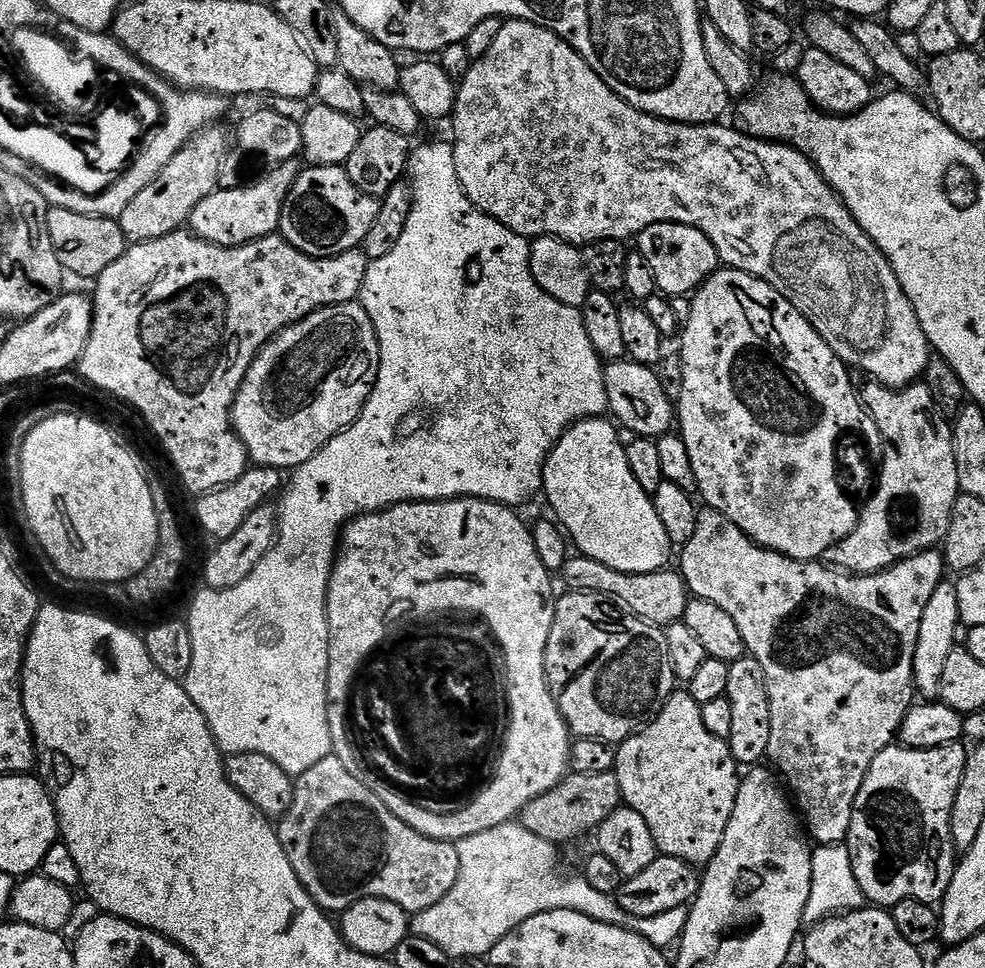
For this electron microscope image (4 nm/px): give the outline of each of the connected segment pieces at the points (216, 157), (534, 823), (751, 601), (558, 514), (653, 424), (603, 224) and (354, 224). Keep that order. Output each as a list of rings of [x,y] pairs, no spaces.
[[[213,126],[205,128],[185,148],[178,150],[178,154],[174,154],[174,158],[170,158],[170,162],[162,166],[162,174],[158,174],[158,178],[154,178],[150,186],[145,186],[118,217],[122,234],[126,234],[129,242],[141,244],[181,231],[187,225],[190,214],[194,214],[194,206],[198,206],[202,198],[216,191],[220,174],[224,171],[224,155],[228,148],[230,152],[229,133],[227,136],[220,126]]]
[[[615,771],[606,774],[578,774],[572,772],[565,775],[564,779],[558,782],[546,794],[534,798],[527,806],[520,811],[518,823],[530,834],[538,834],[550,846],[561,846],[576,840],[579,836],[595,833],[614,810],[621,807],[620,787]]]
[[[705,507],[703,510],[697,511],[694,538],[690,538],[690,542],[682,545],[681,552],[684,553],[680,556],[678,571],[684,577],[684,583],[687,584],[689,593],[697,600],[714,602],[714,606],[726,610],[726,614],[730,614],[730,618],[734,618],[734,623],[738,625],[747,655],[753,656],[758,662],[758,666],[762,666],[764,685],[770,698],[770,746],[767,759],[772,760],[771,767],[782,777],[783,783],[802,817],[802,824],[807,835],[813,841],[816,839],[817,845],[845,843],[852,821],[854,798],[858,798],[858,790],[862,790],[862,782],[870,771],[870,762],[874,762],[874,758],[878,758],[878,754],[882,754],[882,750],[893,747],[904,716],[914,703],[914,693],[916,692],[914,650],[918,646],[918,630],[922,622],[922,613],[926,611],[926,605],[930,602],[934,590],[946,580],[943,551],[923,552],[917,556],[906,558],[881,572],[875,572],[869,576],[858,576],[850,572],[841,572],[840,569],[823,562],[795,560],[769,548],[762,548],[755,544],[746,533],[738,530],[738,526],[734,526],[734,522],[730,522],[730,518],[718,514],[710,507]]]
[[[608,418],[579,420],[573,424],[556,443],[544,464],[542,496],[548,499],[553,512],[551,515],[564,529],[579,555],[594,558],[594,562],[602,562],[602,566],[610,566],[626,574],[659,572],[667,565],[664,563],[674,552],[674,545],[658,519],[658,510],[654,510],[651,495],[638,486],[630,470],[630,462],[626,462],[626,448],[619,442],[617,429],[617,425]]]
[[[627,358],[614,360],[605,367],[604,382],[608,391],[608,412],[619,427],[629,428],[640,438],[659,438],[673,431],[678,412],[674,402],[666,398],[655,367],[635,364]]]
[[[505,19],[498,30],[498,38],[490,45],[490,50],[482,57],[473,59],[472,68],[456,89],[456,105],[450,117],[452,137],[450,143],[454,154],[456,177],[468,200],[474,202],[478,210],[485,212],[490,218],[502,222],[510,230],[520,236],[535,238],[537,236],[553,236],[565,240],[568,244],[587,246],[596,240],[631,241],[639,237],[642,230],[655,224],[685,224],[702,230],[710,238],[714,250],[727,267],[738,268],[748,272],[759,280],[765,280],[782,298],[786,298],[802,315],[818,330],[822,342],[834,350],[834,354],[849,369],[865,372],[865,377],[885,384],[888,388],[906,388],[917,383],[923,377],[930,359],[930,345],[922,326],[918,322],[918,314],[906,298],[890,262],[878,250],[878,246],[854,222],[850,210],[840,201],[835,190],[824,181],[820,169],[805,156],[799,148],[789,148],[787,144],[777,144],[766,140],[757,140],[743,131],[735,132],[732,128],[723,128],[723,123],[715,124],[675,124],[672,120],[659,120],[631,108],[581,56],[571,48],[558,34],[546,30],[529,20]]]
[[[308,166],[301,171],[294,186],[290,186],[286,202],[282,202],[278,232],[286,242],[290,242],[290,246],[294,246],[294,250],[325,260],[357,251],[363,245],[374,218],[378,218],[379,209],[377,197],[358,190],[358,186],[350,182],[347,167]]]

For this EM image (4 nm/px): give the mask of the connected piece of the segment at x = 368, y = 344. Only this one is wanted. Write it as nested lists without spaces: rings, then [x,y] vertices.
[[[359,302],[319,308],[297,324],[289,324],[254,358],[232,407],[232,426],[246,446],[249,461],[281,470],[295,470],[310,462],[318,450],[360,417],[376,384],[379,365],[378,334]]]

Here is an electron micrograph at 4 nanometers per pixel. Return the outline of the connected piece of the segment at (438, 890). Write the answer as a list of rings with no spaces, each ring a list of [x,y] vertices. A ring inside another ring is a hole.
[[[336,756],[322,758],[322,762],[295,777],[295,782],[294,802],[278,821],[282,850],[286,850],[286,858],[290,858],[294,874],[298,874],[298,882],[302,882],[310,898],[325,912],[342,914],[354,906],[354,902],[382,898],[402,906],[404,912],[415,914],[430,910],[430,906],[442,902],[442,898],[454,890],[460,869],[456,844],[438,842],[426,838],[426,834],[418,834],[418,830],[410,830],[410,826],[406,826],[402,818],[394,818],[394,814],[382,806],[382,801],[365,784],[358,782]]]

